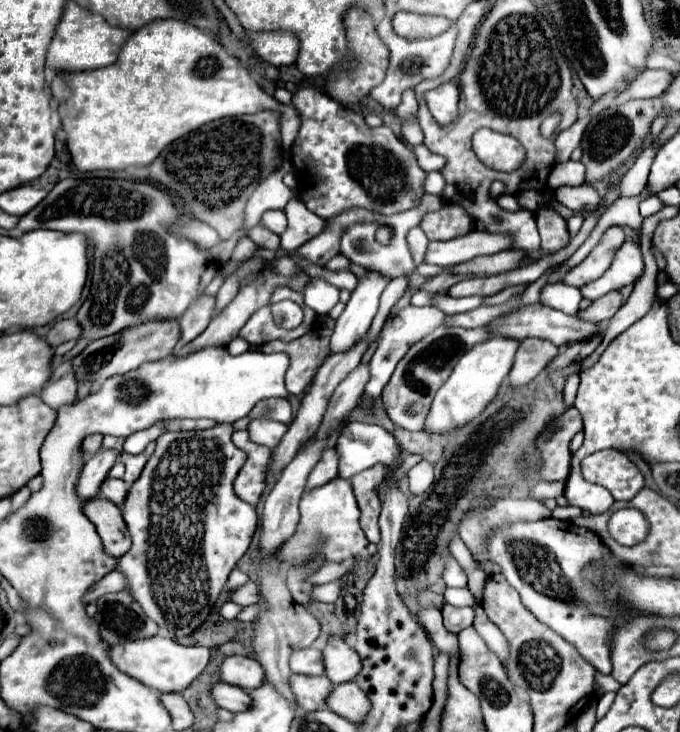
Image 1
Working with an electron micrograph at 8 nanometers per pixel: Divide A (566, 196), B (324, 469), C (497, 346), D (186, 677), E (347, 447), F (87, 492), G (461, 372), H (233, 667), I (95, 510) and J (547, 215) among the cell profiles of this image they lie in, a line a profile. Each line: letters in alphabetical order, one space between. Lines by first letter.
A
B
C G
D
E
F
H
I
J

